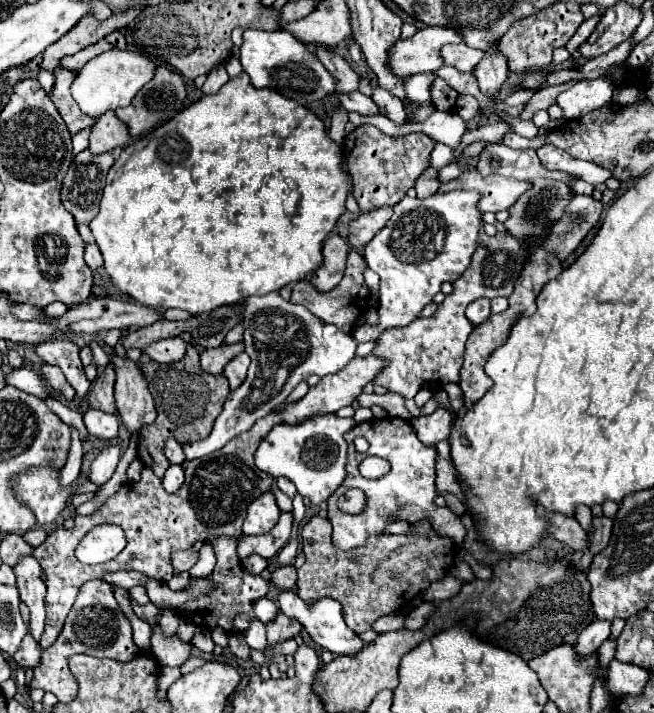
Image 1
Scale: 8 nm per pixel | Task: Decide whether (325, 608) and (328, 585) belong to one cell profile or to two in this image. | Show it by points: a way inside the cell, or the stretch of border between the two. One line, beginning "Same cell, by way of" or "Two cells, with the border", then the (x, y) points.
Two cells, with the border (296, 590), (298, 596), (307, 603), (315, 603), (315, 601), (325, 597), (338, 600), (341, 604), (346, 624), (356, 634), (359, 634)

